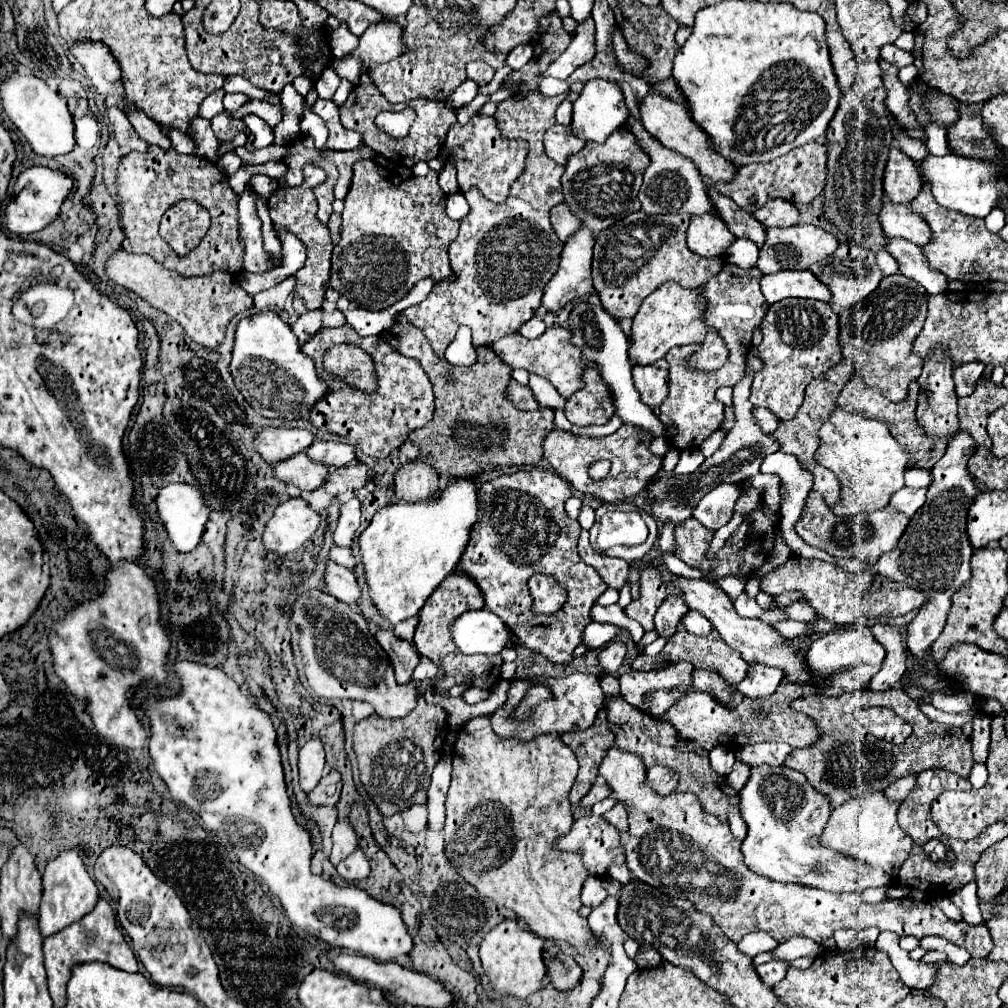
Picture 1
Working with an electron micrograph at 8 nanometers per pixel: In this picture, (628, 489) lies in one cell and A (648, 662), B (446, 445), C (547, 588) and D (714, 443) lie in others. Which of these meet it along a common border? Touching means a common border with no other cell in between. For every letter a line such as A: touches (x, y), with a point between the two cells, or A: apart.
A: apart
B: touches (542, 443)
C: apart
D: apart

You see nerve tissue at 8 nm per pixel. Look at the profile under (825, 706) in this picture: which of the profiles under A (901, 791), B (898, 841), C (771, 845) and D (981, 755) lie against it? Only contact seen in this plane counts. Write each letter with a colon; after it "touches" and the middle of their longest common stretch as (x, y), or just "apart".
A: touches (897, 779)
B: touches (857, 795)
C: touches (812, 786)
D: touches (971, 750)

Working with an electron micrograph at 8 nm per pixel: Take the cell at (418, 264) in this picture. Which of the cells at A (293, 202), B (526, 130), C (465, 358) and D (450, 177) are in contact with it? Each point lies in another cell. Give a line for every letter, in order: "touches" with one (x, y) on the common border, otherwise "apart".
A: touches (330, 266)
B: touches (449, 259)
C: apart
D: touches (440, 186)

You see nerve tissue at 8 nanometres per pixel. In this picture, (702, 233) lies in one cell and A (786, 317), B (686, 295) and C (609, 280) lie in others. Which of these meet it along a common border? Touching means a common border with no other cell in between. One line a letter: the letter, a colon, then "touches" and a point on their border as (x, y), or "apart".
A: apart
B: apart
C: touches (693, 251)

